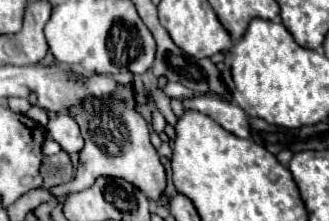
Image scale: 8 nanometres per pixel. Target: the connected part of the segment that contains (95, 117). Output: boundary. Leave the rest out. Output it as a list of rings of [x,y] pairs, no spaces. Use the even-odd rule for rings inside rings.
[[[109,95],[107,99],[99,97],[85,97],[81,103],[67,109],[67,113],[77,121],[81,135],[85,139],[83,149],[79,151],[79,167],[73,181],[53,187],[51,193],[63,195],[73,191],[83,191],[93,185],[93,179],[101,175],[129,179],[135,187],[141,187],[149,199],[157,199],[165,191],[165,169],[159,161],[157,149],[149,141],[149,129],[145,119],[135,111],[135,107],[127,105],[123,99]]]

